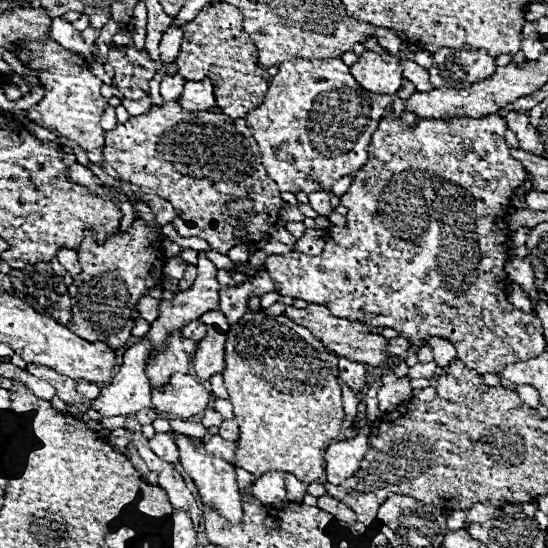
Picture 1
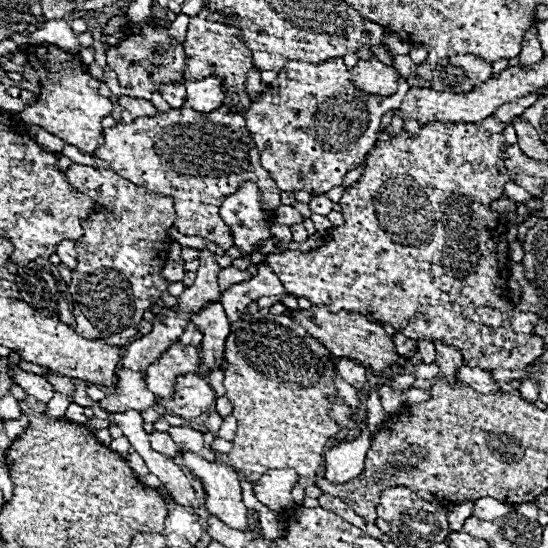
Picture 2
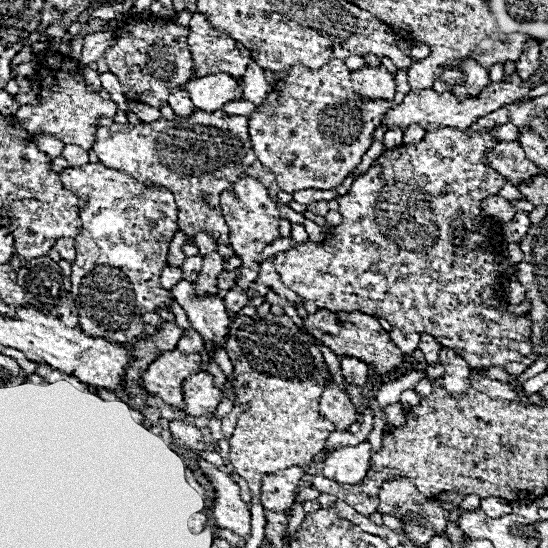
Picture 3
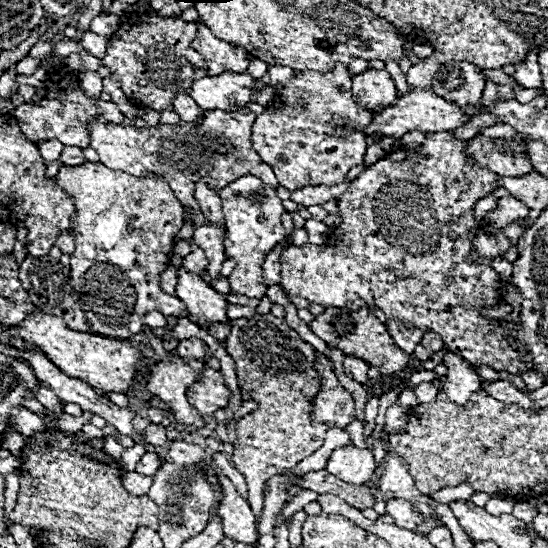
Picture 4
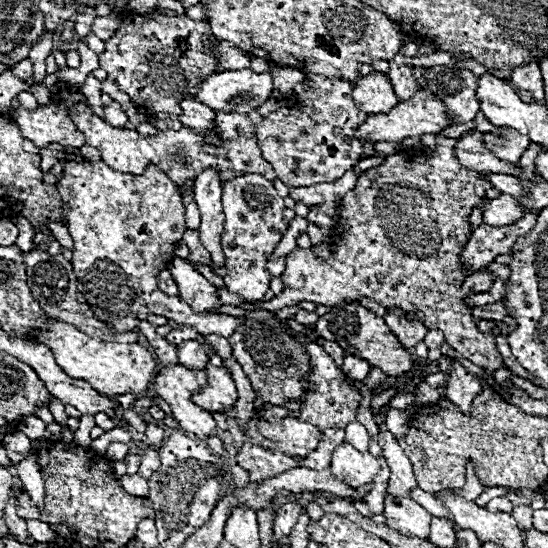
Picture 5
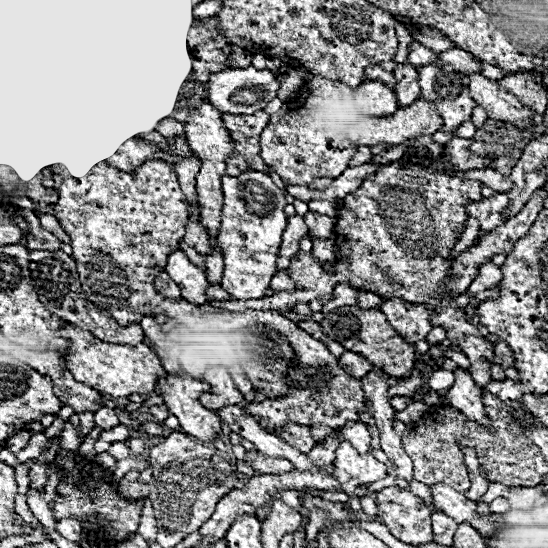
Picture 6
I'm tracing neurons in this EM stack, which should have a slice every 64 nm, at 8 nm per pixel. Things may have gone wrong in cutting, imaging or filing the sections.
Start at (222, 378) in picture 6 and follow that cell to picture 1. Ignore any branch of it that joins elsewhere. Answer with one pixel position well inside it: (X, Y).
(184, 396)

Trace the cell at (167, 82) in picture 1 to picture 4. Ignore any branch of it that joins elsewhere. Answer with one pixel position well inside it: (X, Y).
(185, 107)

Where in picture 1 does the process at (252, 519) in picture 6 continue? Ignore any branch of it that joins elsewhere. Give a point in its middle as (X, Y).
(216, 479)

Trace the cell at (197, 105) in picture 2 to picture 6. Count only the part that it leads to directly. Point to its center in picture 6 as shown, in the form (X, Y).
(244, 90)

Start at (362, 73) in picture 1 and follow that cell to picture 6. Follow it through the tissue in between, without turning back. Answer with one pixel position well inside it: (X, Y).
(372, 98)

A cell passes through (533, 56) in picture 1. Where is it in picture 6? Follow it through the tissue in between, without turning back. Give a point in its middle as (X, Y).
(527, 87)

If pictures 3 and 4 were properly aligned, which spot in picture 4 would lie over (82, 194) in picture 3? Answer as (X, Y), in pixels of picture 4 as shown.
(82, 194)

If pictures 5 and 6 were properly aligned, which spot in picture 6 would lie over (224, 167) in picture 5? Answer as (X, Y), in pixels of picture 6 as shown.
(224, 167)

